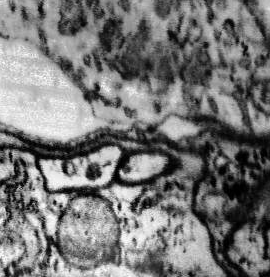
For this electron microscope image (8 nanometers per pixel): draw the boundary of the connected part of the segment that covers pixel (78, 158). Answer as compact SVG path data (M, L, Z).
M105 144L97 150L91 150L87 154L75 154L69 158L39 158L39 168L47 180L47 190L59 192L59 190L97 190L103 186L109 186L117 178L117 168L127 158L127 152L117 144Z

